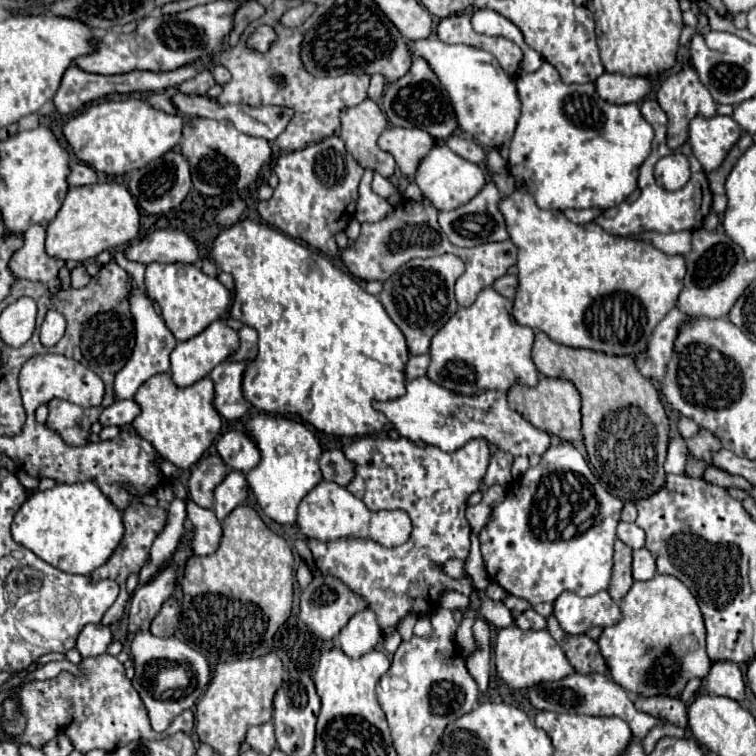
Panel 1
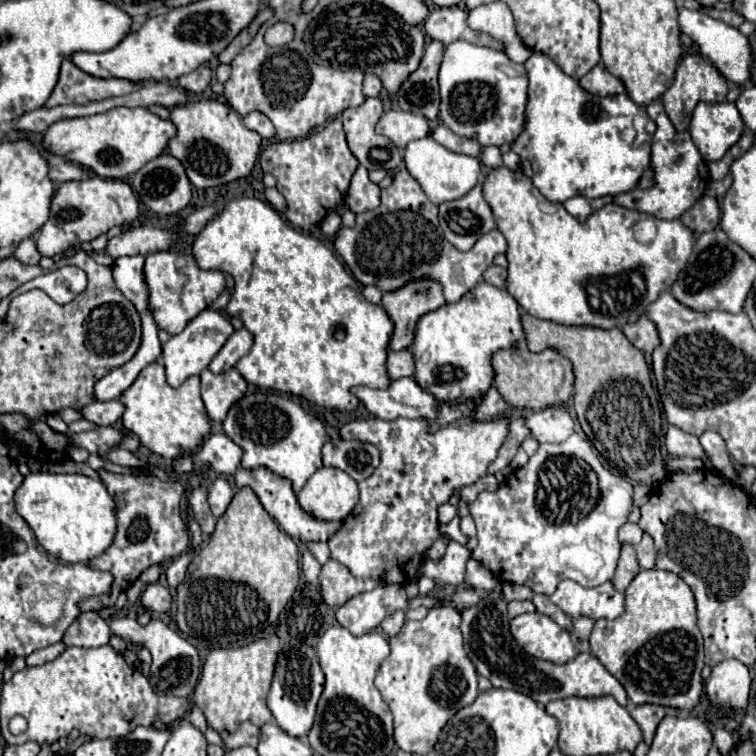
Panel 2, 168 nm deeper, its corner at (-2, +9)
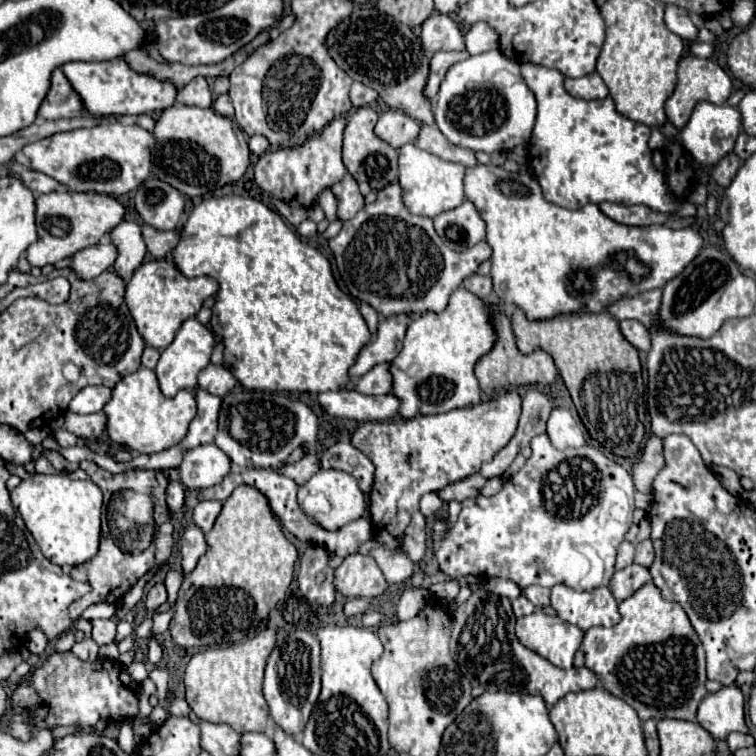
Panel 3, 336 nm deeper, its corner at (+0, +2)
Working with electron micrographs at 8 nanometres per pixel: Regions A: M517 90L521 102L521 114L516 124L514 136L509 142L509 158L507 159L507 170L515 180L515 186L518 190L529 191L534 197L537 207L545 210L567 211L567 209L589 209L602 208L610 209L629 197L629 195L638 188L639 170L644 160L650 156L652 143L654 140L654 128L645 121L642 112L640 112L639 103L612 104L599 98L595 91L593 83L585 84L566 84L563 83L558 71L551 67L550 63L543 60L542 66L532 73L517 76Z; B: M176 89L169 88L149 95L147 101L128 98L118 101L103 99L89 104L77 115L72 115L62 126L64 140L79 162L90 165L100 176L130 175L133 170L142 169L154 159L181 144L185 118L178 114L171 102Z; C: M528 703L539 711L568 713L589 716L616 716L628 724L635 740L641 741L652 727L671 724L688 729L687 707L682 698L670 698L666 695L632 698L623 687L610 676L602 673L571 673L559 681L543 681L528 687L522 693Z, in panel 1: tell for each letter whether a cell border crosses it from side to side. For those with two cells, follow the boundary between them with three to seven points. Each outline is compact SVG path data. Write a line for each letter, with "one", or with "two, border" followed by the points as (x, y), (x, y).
A: one
B: two, border (146, 102), (168, 114), (177, 114)
C: two, border (633, 698), (633, 705), (639, 711), (651, 714), (661, 723)

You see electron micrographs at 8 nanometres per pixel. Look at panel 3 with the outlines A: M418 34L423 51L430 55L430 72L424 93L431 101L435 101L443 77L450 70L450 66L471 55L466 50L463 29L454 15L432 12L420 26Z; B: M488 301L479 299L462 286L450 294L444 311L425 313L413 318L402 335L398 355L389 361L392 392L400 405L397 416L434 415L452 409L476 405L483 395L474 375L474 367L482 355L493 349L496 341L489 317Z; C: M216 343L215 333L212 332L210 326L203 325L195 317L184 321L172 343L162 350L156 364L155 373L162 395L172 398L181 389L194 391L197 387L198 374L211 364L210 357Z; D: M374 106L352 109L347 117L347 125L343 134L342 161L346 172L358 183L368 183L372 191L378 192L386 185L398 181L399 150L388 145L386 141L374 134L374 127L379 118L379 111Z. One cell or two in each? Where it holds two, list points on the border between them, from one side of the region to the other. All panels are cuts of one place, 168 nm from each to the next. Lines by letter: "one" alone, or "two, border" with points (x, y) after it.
A: two, border (465, 50), (437, 50), (430, 55)
B: one
C: one
D: one

